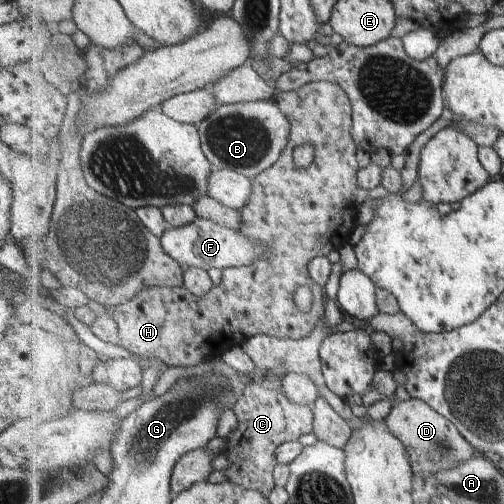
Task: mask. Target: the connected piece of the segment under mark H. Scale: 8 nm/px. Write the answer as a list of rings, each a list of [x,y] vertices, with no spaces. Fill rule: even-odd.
[[[316,81],[302,88],[296,89],[295,91],[280,91],[277,90],[275,95],[275,100],[279,104],[280,108],[284,110],[285,114],[288,116],[289,121],[292,122],[292,134],[288,146],[285,148],[284,154],[281,156],[280,160],[266,172],[263,172],[259,177],[256,177],[252,181],[254,182],[254,194],[252,197],[252,202],[249,202],[247,207],[244,207],[240,212],[242,215],[241,228],[239,231],[248,238],[255,239],[268,248],[268,252],[264,255],[263,259],[258,259],[254,261],[251,265],[243,267],[232,267],[227,268],[222,272],[222,282],[203,297],[194,296],[185,286],[180,288],[168,288],[168,287],[152,287],[142,291],[137,297],[129,301],[128,304],[118,305],[117,308],[107,308],[109,311],[110,318],[117,322],[118,328],[120,329],[120,346],[125,348],[132,354],[137,355],[140,358],[150,359],[155,358],[162,361],[168,366],[196,366],[199,363],[203,363],[206,360],[212,360],[214,358],[221,357],[221,354],[236,345],[243,345],[247,340],[255,337],[256,335],[270,335],[283,339],[303,339],[309,337],[309,334],[315,330],[319,318],[324,316],[326,312],[327,303],[325,303],[325,292],[320,285],[317,285],[310,276],[308,272],[308,265],[312,263],[314,259],[318,257],[327,257],[333,251],[340,251],[348,243],[352,233],[355,228],[355,220],[357,220],[357,206],[356,193],[363,189],[359,185],[359,160],[357,160],[357,144],[352,136],[352,127],[354,122],[354,109],[352,106],[352,101],[348,96],[348,93],[336,83],[331,83],[330,81]],[[302,144],[311,144],[314,148],[314,161],[310,164],[308,168],[299,168],[295,164],[295,148],[301,146]],[[301,286],[307,286],[313,293],[313,300],[311,309],[309,312],[303,312],[299,310],[297,302],[295,302],[295,292],[301,288]]]

